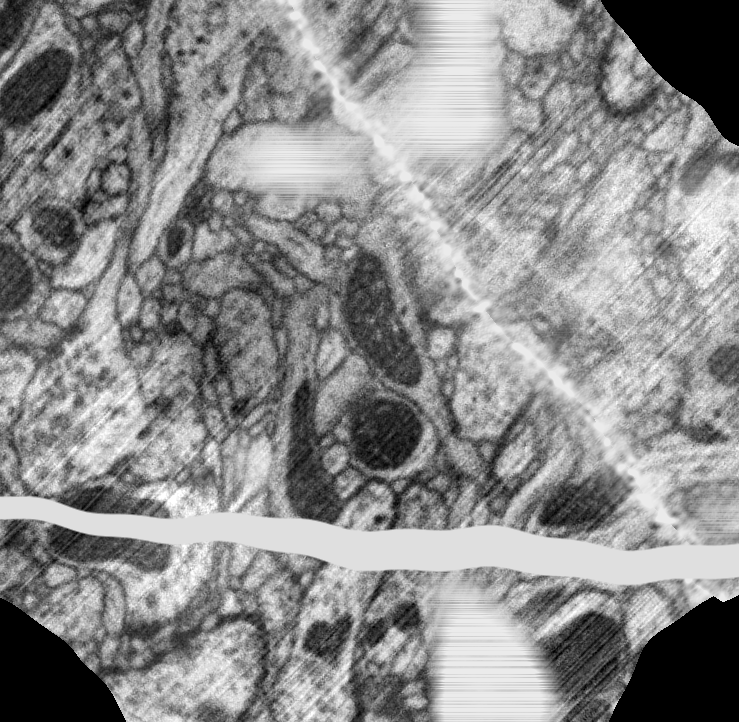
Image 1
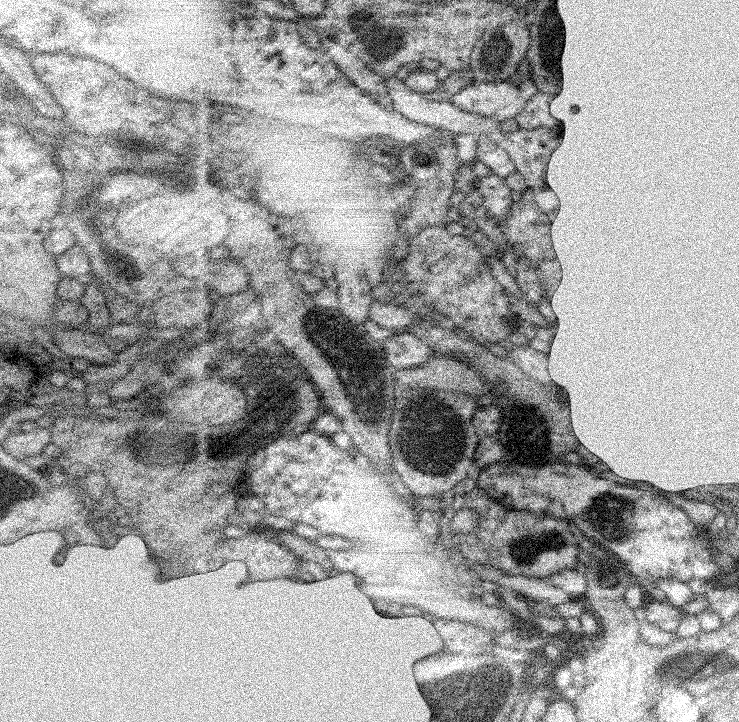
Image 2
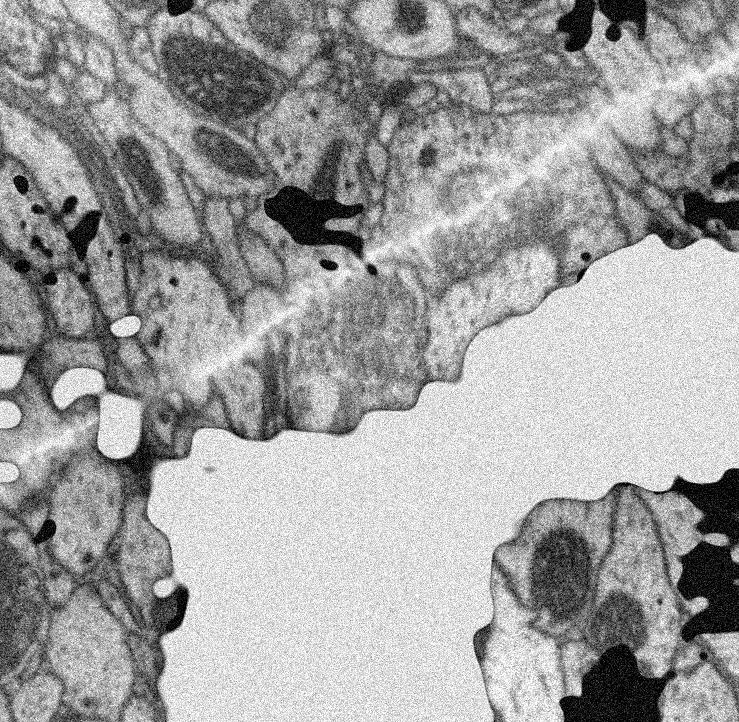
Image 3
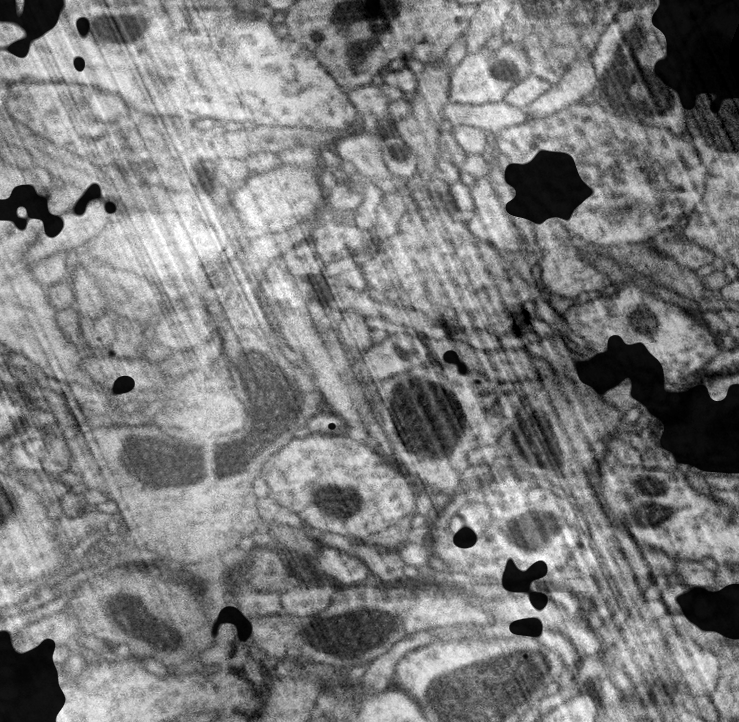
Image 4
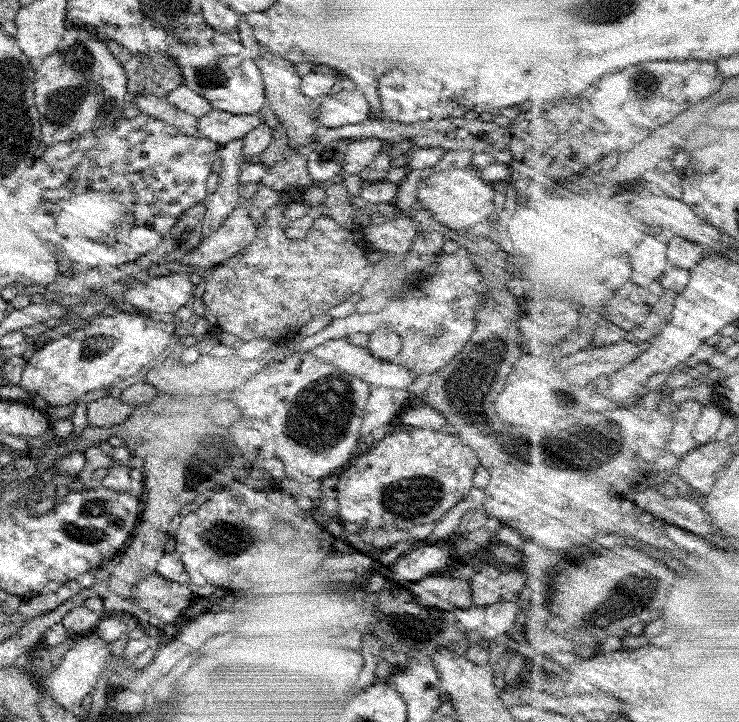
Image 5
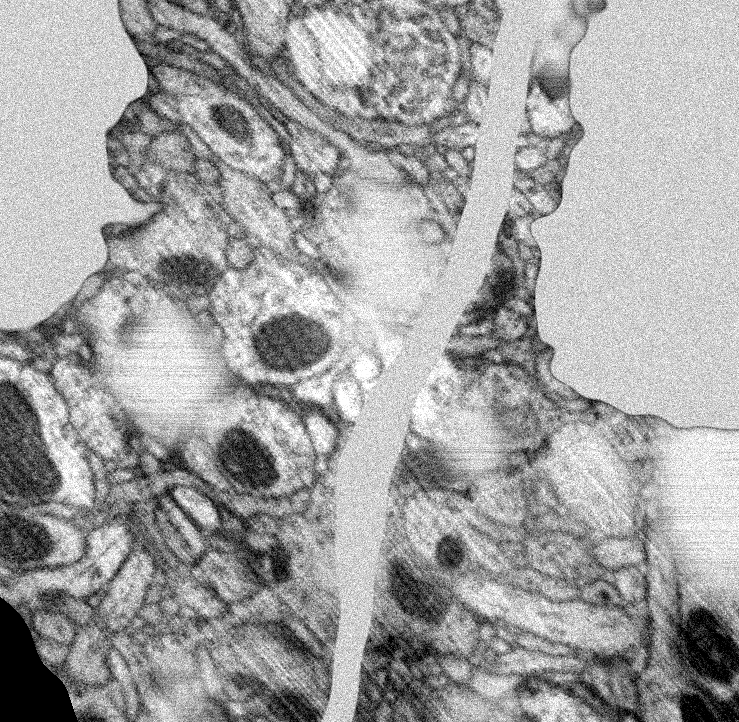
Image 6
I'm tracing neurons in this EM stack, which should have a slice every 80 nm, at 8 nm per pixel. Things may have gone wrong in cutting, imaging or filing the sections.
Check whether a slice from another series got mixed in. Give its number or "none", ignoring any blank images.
3

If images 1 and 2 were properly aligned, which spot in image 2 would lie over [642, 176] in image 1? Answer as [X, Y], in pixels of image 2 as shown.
[68, 452]

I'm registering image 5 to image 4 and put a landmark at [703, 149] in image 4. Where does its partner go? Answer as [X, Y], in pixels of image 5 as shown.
[21, 173]

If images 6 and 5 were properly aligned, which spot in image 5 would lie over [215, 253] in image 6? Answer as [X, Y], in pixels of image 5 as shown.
[204, 433]

